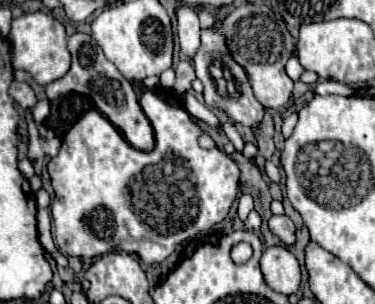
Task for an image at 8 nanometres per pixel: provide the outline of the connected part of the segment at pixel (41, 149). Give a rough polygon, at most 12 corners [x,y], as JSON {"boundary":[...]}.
{"boundary":[[32,117],[28,122],[28,159],[33,163],[42,156],[56,156],[61,147],[57,137],[40,138]]}

